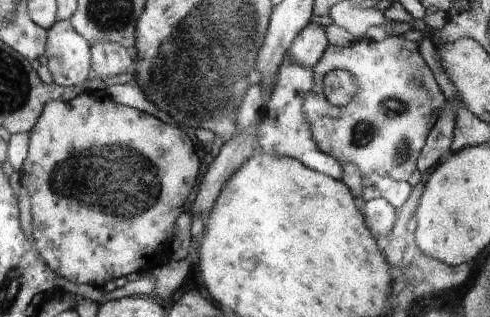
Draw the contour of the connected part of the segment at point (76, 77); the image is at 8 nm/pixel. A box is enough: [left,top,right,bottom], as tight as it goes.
[47,19,91,87]

